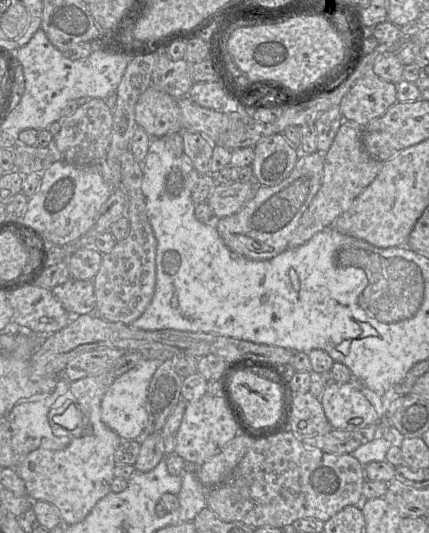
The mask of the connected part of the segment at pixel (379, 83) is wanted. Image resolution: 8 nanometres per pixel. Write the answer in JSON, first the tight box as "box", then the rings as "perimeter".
{"box":[339,73,396,127],"perimeter":[[[371,73],[349,89],[339,107],[343,120],[351,120],[364,127],[382,116],[396,102],[396,84]]]}

